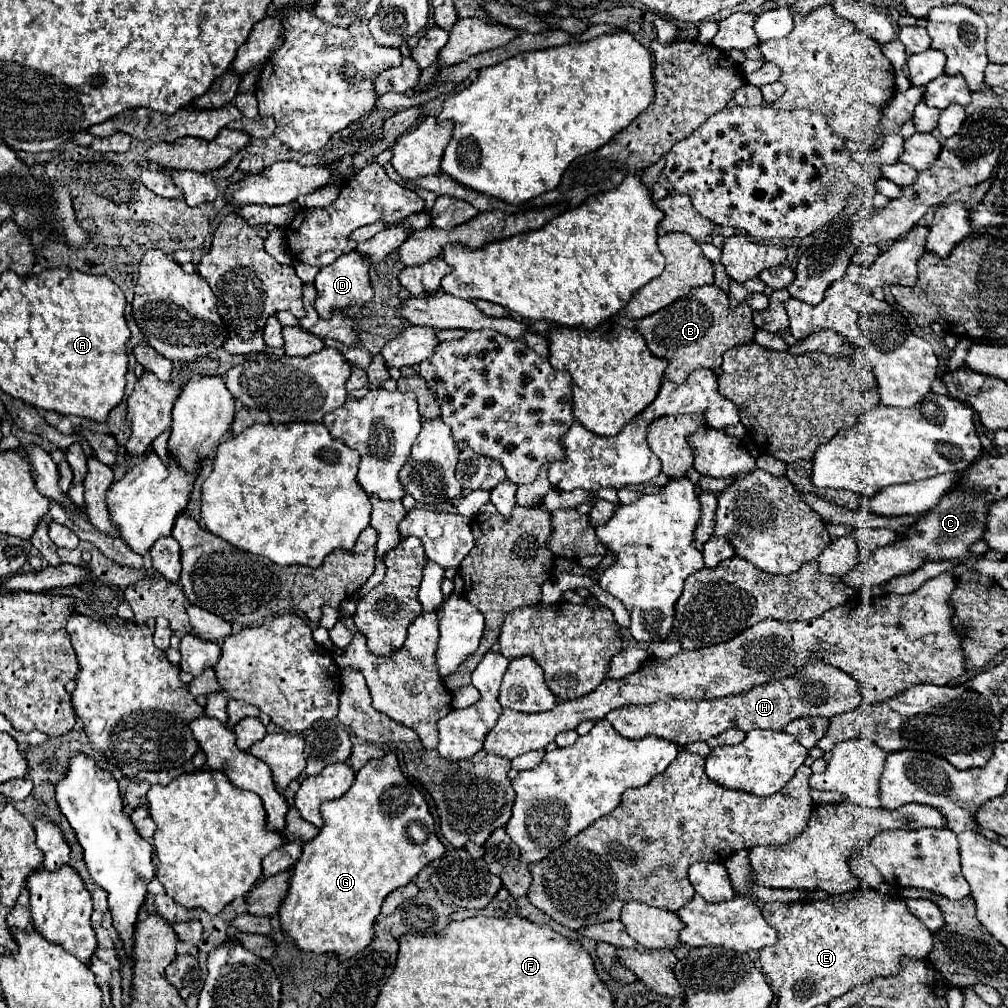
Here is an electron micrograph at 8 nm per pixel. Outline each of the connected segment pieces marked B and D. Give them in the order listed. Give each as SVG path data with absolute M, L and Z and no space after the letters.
M717 285L693 287L689 299L691 301L677 299L669 307L641 319L639 323L639 331L645 337L651 353L669 359L665 377L671 379L673 383L683 383L689 377L689 373L693 373L699 367L719 369L721 355L731 347L751 343L757 329L753 323L751 307L749 305L729 307L727 293Z
M357 251L341 255L337 261L331 265L323 267L317 277L315 277L315 287L317 287L317 299L315 299L315 309L321 319L329 319L333 309L349 309L353 305L363 305L373 297L373 289L369 285L369 259L361 259Z

